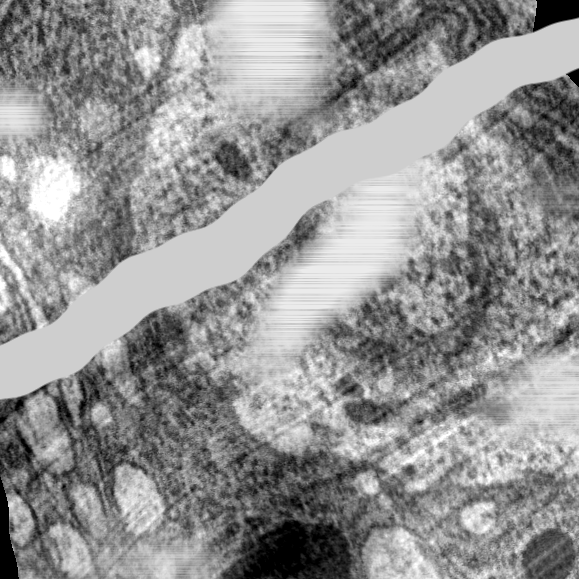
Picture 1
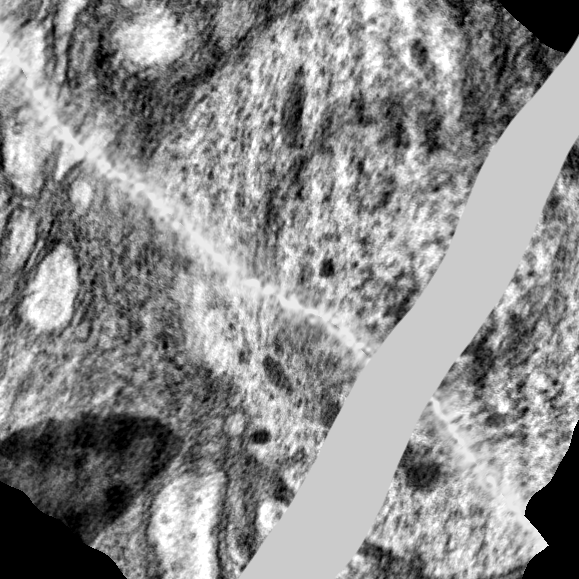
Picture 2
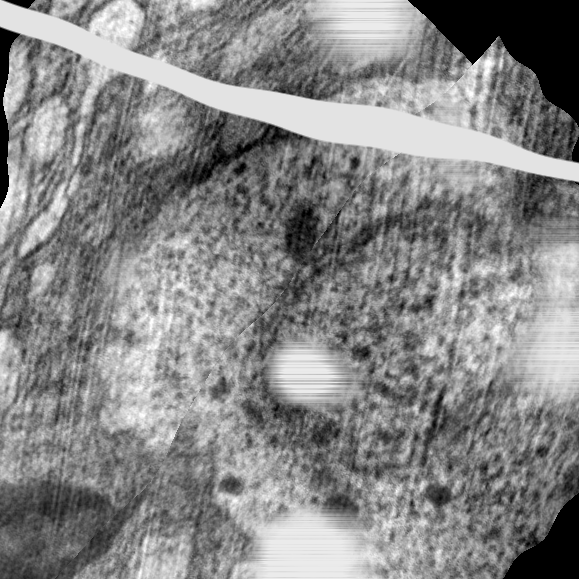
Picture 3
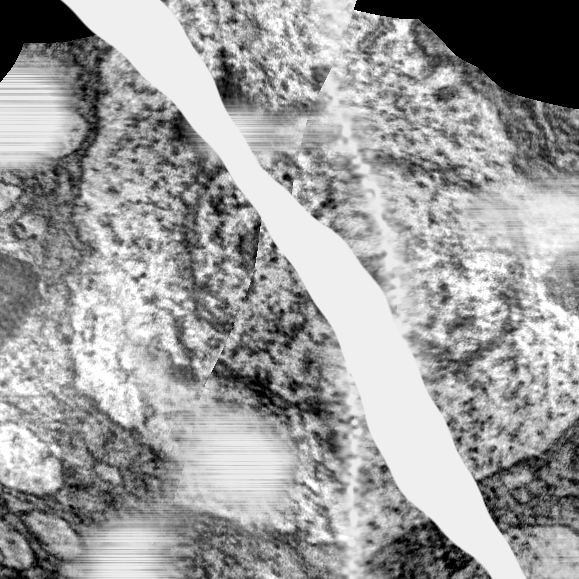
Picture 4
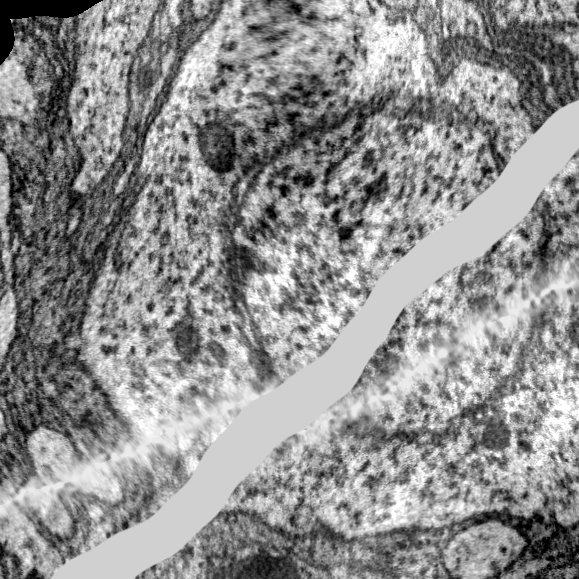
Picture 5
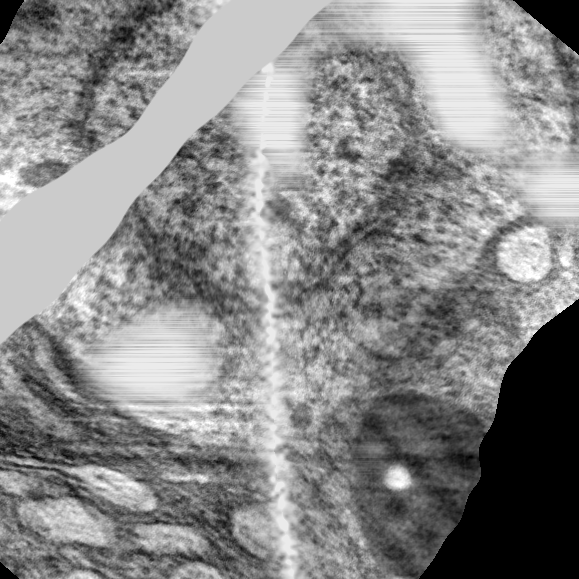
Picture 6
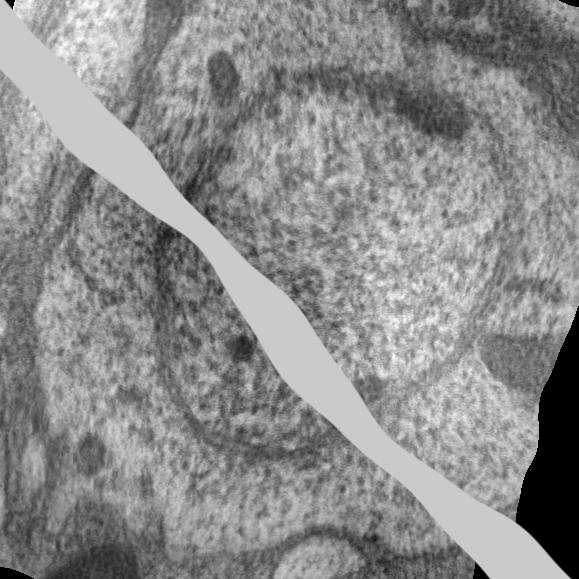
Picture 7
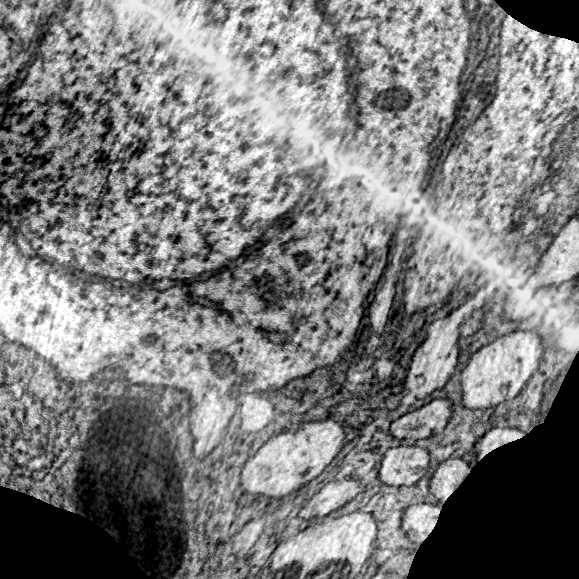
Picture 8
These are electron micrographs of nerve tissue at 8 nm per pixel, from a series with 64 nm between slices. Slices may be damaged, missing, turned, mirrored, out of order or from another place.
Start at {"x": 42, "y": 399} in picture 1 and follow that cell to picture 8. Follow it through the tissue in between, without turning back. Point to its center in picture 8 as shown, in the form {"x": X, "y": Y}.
{"x": 494, "y": 373}

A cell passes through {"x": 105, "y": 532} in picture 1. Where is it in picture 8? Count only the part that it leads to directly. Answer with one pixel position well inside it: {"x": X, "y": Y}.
{"x": 429, "y": 420}

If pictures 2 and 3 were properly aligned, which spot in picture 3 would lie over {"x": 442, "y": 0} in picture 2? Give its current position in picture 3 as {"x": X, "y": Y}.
{"x": 495, "y": 99}

